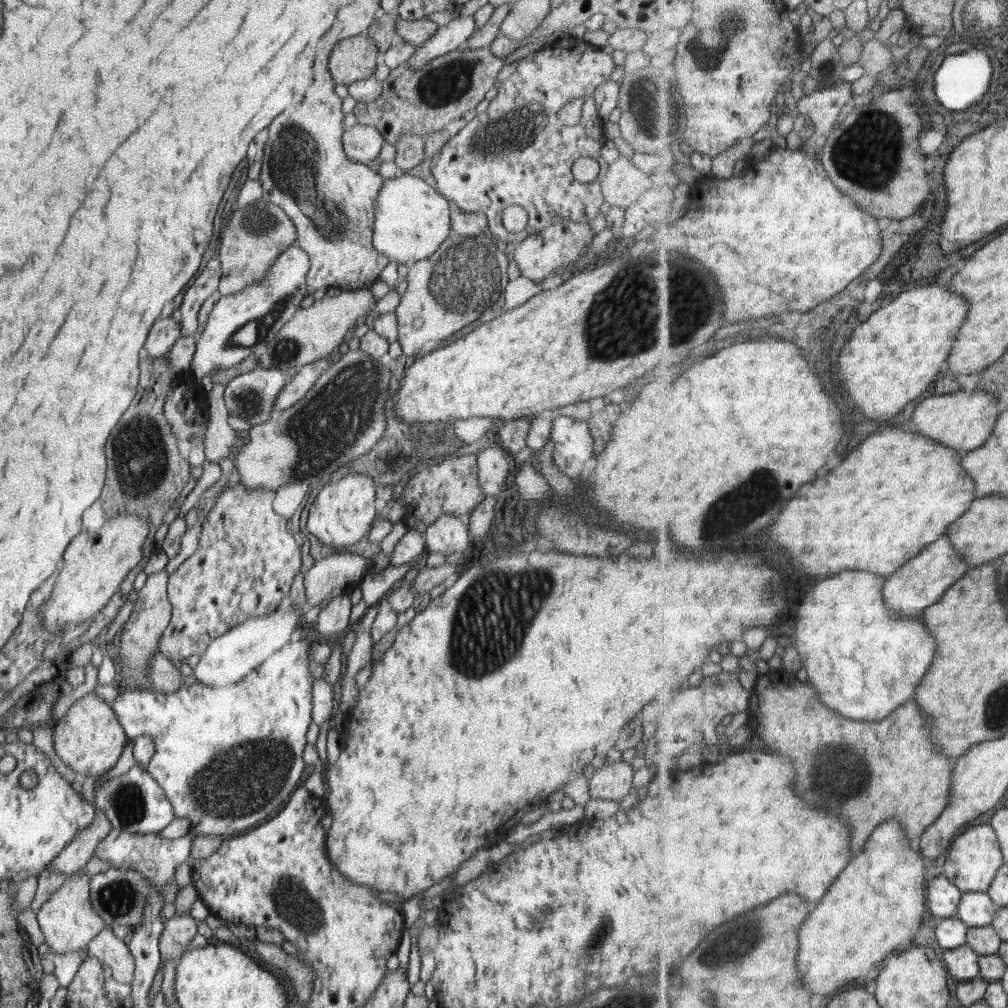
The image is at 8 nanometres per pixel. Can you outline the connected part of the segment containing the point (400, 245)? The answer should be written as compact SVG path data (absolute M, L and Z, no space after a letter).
M401 171L394 179L386 179L377 196L376 208L373 246L390 261L409 265L428 258L449 237L450 202L420 177Z

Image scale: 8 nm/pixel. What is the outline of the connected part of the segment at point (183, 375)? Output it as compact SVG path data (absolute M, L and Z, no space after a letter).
M190 370L182 371L171 378L171 387L163 410L172 433L178 439L189 439L190 436L205 438L210 418L208 406L208 396Z

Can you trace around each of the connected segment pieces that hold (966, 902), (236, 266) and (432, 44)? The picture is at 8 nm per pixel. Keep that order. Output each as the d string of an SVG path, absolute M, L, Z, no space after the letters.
M968 892L963 898L959 918L971 928L994 925L1002 906L986 892Z
M260 199L254 204L238 208L221 237L221 277L218 291L221 295L228 296L242 291L249 284L259 283L276 257L296 242L297 230L279 206Z
M459 16L439 29L409 58L408 68L420 70L434 57L442 56L464 45L475 33L476 20L472 16Z

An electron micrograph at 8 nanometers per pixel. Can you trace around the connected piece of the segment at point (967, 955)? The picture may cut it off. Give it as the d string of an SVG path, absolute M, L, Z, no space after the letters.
M969 944L957 949L947 949L944 955L944 960L950 968L951 974L961 981L982 977L981 960L983 956Z

